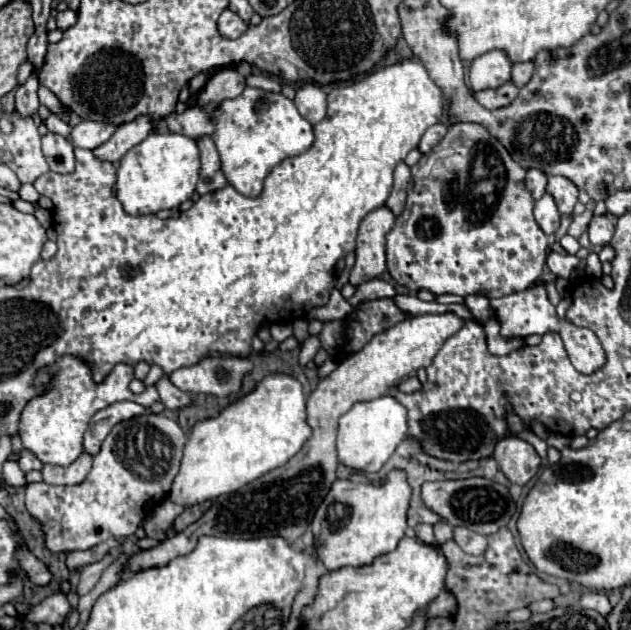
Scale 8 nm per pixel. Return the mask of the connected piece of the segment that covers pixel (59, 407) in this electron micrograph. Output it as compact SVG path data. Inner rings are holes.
M63 356L51 368L41 370L37 376L35 384L43 384L47 386L47 390L45 394L33 398L20 416L19 436L23 447L31 450L43 464L69 466L83 452L83 434L87 430L91 416L97 410L119 400L133 400L137 404L143 404L145 408L149 408L159 400L159 392L155 386L145 388L151 390L151 394L149 392L133 394L129 390L131 380L133 380L133 366L117 364L101 384L95 384L91 378L91 368L85 362L73 356Z

